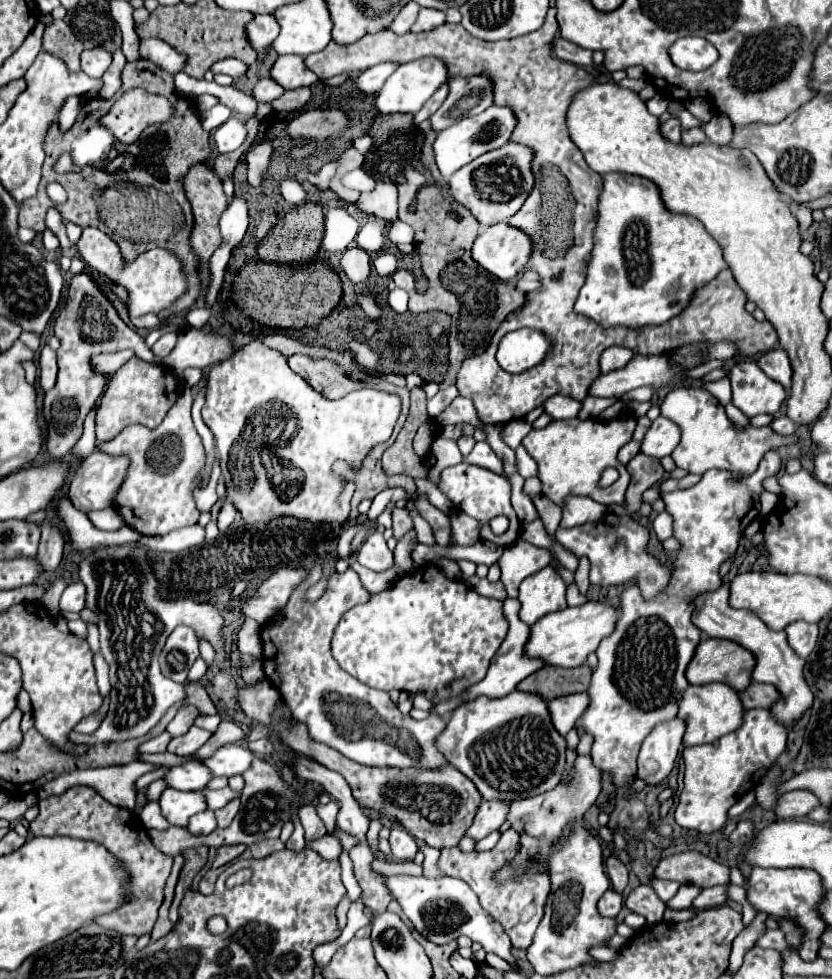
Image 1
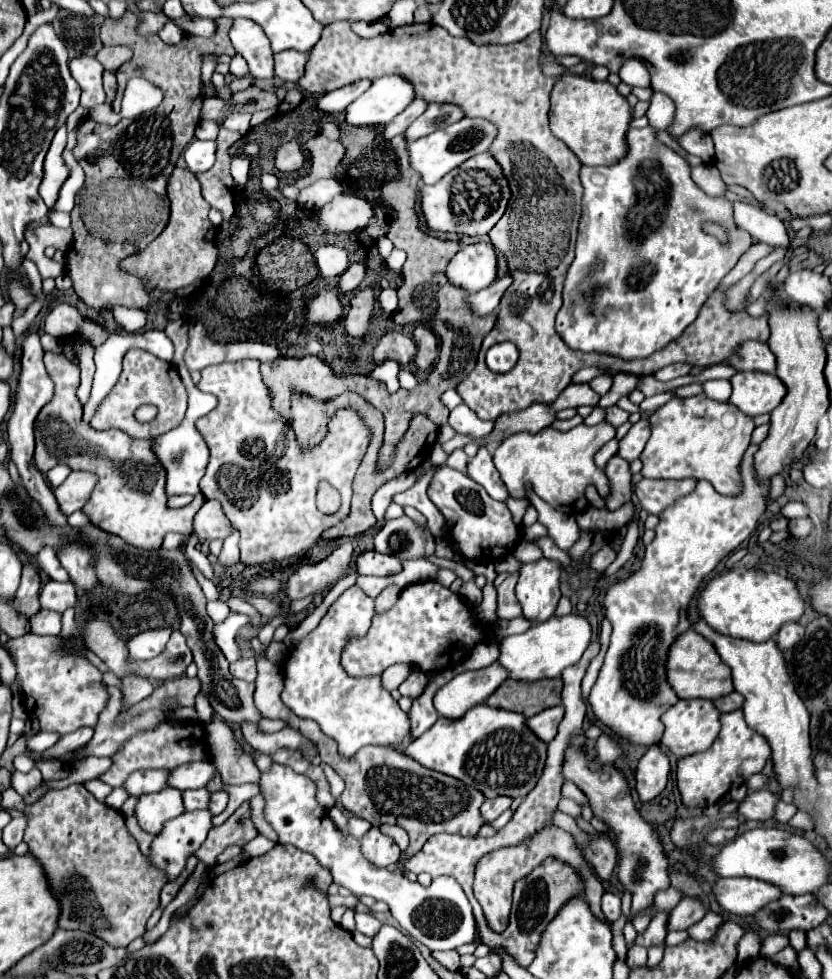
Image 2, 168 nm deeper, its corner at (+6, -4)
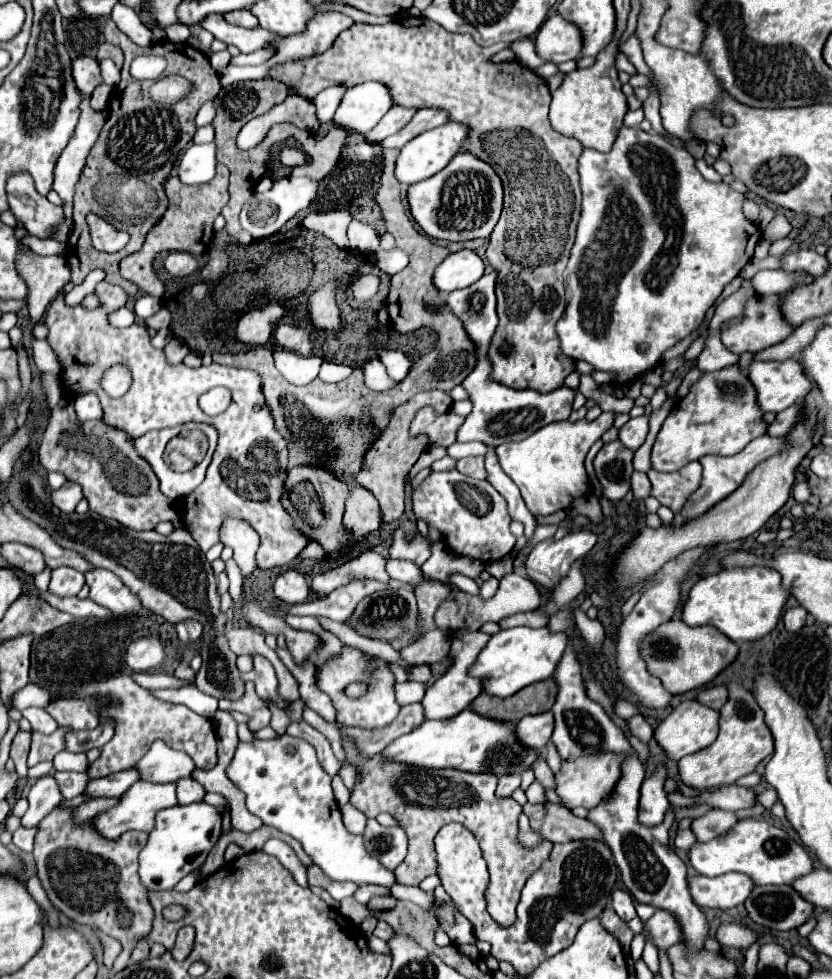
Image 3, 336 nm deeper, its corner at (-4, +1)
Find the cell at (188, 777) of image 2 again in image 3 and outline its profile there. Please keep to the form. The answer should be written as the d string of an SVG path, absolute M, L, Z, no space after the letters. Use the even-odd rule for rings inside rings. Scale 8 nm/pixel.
M154 742L146 756L134 766L140 774L140 780L146 782L174 782L182 776L190 776L196 768L186 752L168 748L162 742Z

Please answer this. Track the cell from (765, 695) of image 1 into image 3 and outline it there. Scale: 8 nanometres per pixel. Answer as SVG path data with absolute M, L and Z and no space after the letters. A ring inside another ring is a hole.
M712 686L712 688L702 690L702 692L696 696L696 700L698 700L700 704L706 704L706 706L714 708L714 710L720 710L722 704L726 702L726 696L728 696L728 692L726 692L724 686Z

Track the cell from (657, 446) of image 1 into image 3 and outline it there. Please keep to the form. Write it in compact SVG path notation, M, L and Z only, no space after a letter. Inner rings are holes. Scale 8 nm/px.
M640 416L640 418L630 418L618 432L618 438L622 440L622 444L630 450L638 450L648 434L648 416Z

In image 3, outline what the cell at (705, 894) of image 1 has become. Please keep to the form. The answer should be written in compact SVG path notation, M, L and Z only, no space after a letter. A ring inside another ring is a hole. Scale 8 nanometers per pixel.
M656 910L654 916L644 922L642 936L646 938L646 942L652 942L658 950L666 950L672 944L678 944L682 940L682 936L678 938L678 930L676 928L678 926L674 924L674 918L670 916L670 912Z

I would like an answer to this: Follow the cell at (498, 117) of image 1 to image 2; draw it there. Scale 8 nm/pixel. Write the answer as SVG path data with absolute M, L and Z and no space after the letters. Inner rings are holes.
M464 117L458 123L446 127L446 129L438 129L422 139L416 139L410 143L410 163L412 167L420 173L422 181L426 185L434 185L438 183L446 173L450 173L452 169L456 169L458 165L462 165L466 159L470 159L472 155L484 153L490 149L492 141L496 139L496 125L484 119L472 119L472 117Z

